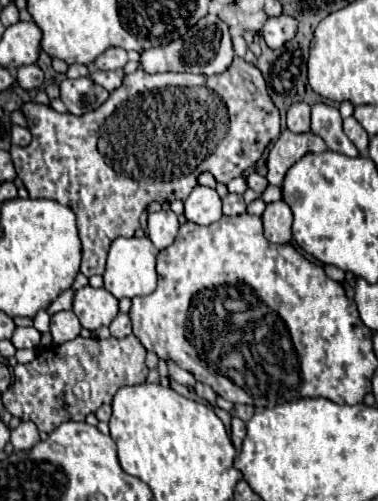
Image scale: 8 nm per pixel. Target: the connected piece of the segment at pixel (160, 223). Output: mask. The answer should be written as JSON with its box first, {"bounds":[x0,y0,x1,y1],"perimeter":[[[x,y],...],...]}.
{"bounds":[147,210,179,250],"perimeter":[[[159,210],[149,214],[147,220],[147,236],[151,238],[157,250],[163,250],[175,242],[179,230],[179,220],[171,210]]]}

